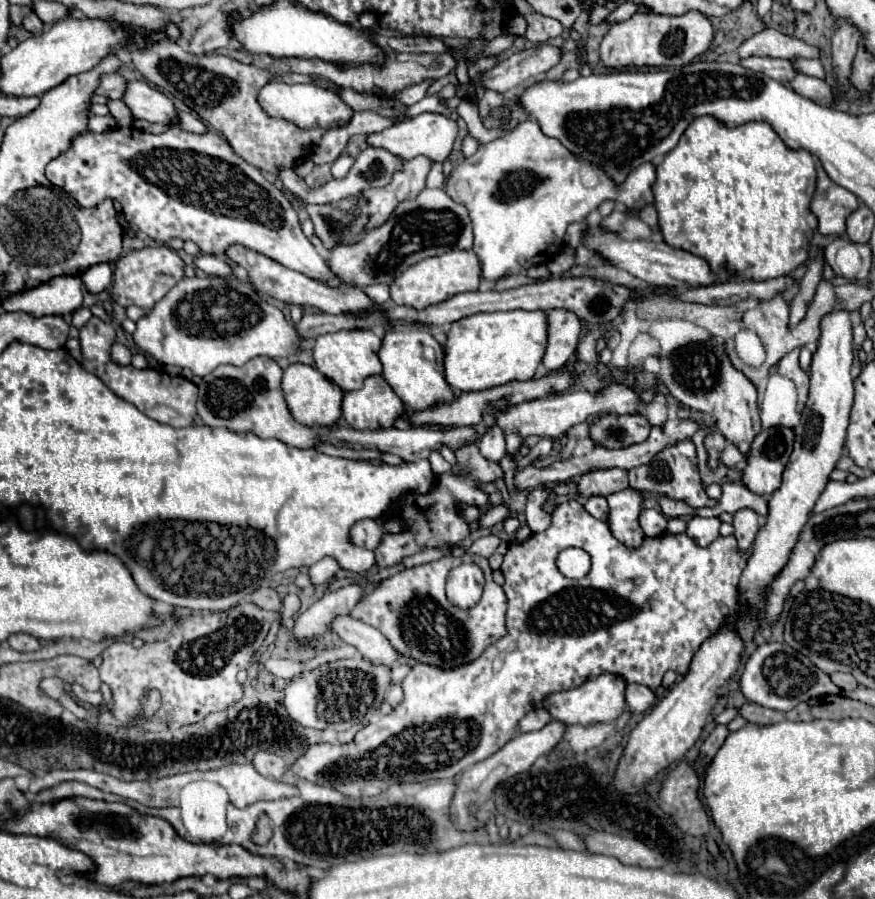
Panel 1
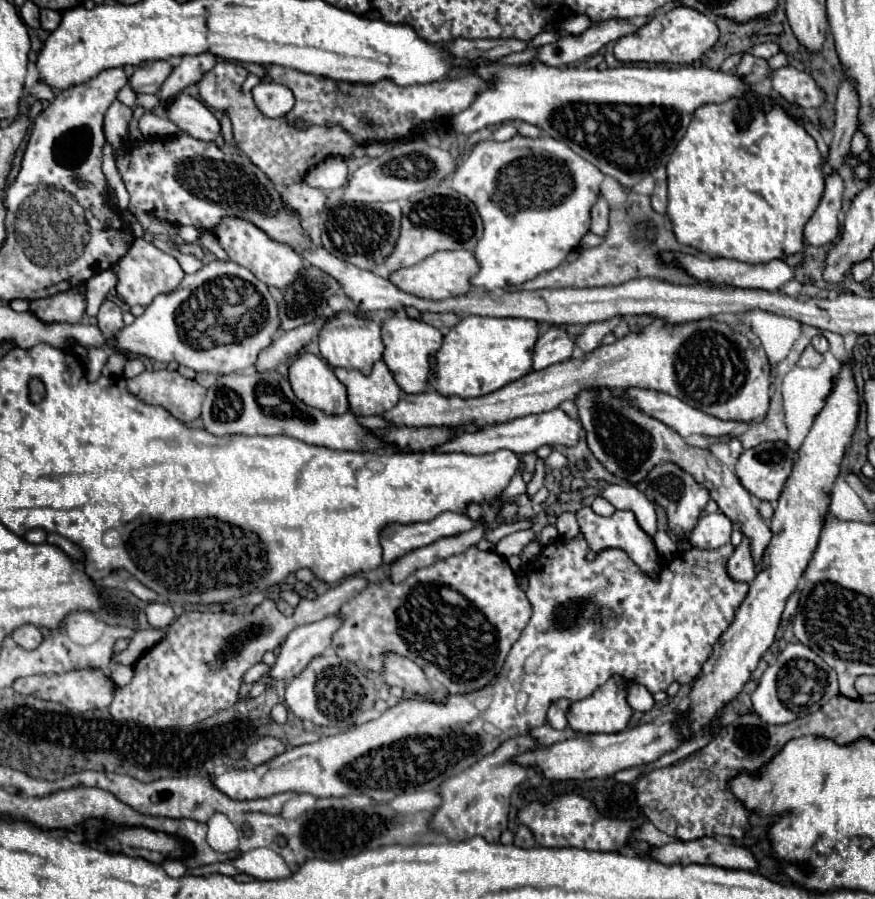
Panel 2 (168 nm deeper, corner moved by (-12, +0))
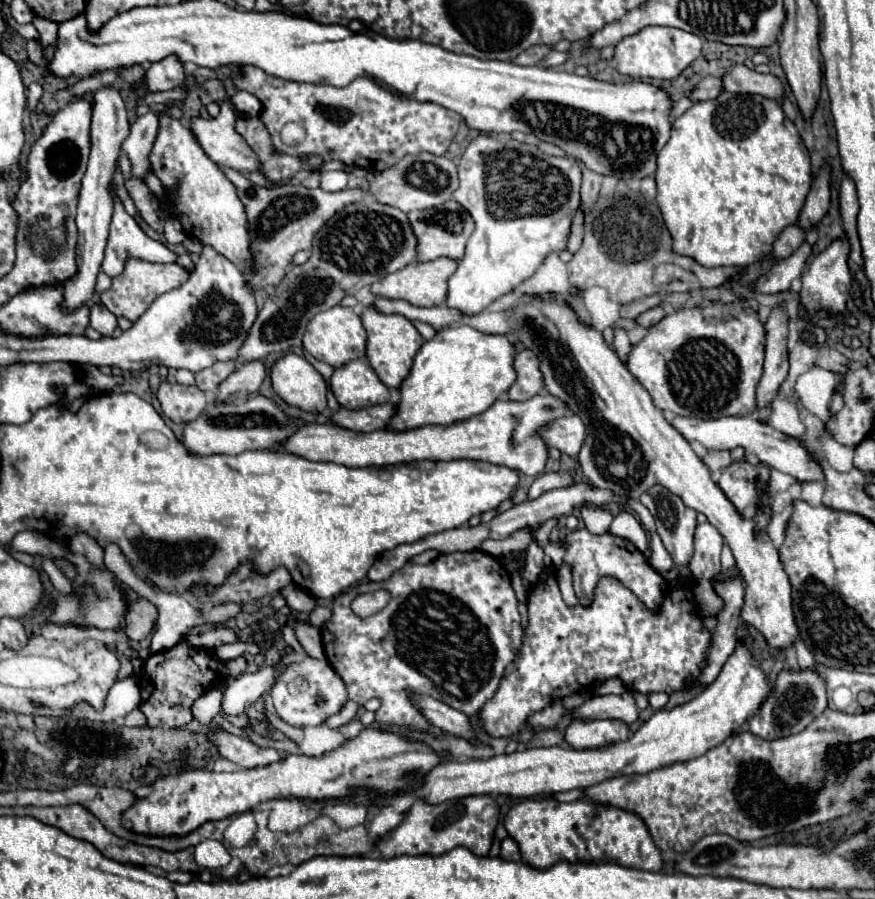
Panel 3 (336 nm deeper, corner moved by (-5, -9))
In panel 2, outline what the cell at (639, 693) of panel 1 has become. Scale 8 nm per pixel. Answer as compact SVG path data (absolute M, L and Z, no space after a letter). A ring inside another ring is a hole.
M631 682L627 688L627 702L633 710L639 710L639 712L647 712L655 704L651 692L643 684L635 684L635 682Z

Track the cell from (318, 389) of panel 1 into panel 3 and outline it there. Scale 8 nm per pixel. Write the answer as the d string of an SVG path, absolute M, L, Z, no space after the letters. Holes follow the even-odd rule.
M286 353L278 363L274 363L270 377L274 391L288 405L314 415L326 411L326 383L308 359Z

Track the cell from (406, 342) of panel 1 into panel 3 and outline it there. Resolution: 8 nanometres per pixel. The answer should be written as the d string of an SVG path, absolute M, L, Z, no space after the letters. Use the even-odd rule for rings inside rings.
M364 307L362 323L368 333L368 361L376 371L378 379L388 389L400 389L404 377L408 377L408 369L412 369L412 357L416 357L416 349L424 343L422 335L414 329L414 325L402 315L382 315L372 307Z

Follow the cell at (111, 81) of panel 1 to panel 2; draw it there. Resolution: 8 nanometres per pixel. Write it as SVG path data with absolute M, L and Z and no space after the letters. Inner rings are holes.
M157 60L145 66L139 66L133 76L129 78L129 84L139 94L157 94L165 82L165 78L171 74L171 64L165 60Z

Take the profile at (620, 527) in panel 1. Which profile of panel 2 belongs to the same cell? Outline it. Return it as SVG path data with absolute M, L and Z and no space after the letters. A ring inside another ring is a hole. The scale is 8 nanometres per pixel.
M585 506L583 510L577 512L577 522L579 522L579 526L581 526L583 538L585 538L587 544L589 544L589 558L595 558L597 554L601 554L601 552L607 550L607 548L621 548L621 550L625 550L627 556L643 570L643 574L647 574L649 578L657 580L657 576L659 576L659 572L661 572L661 566L663 566L663 564L661 564L661 558L659 558L659 554L657 554L657 550L655 550L655 546L653 546L653 540L639 528L637 520L635 520L635 516L633 516L631 512L621 512L621 510L617 510L613 516L605 518L605 516L599 516L599 514L595 514L591 508Z

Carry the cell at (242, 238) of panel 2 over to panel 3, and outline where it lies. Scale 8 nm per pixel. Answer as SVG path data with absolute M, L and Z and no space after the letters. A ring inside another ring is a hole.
M162 117L158 137L150 151L150 165L164 187L170 187L174 183L180 185L176 207L180 211L180 221L182 221L186 235L198 239L202 245L212 245L220 255L228 257L236 267L240 267L244 275L252 275L252 249L248 249L250 237L248 237L248 217L244 217L244 205L240 205L240 199L236 197L236 187L224 177L220 167L202 151L192 131L184 127L178 119Z

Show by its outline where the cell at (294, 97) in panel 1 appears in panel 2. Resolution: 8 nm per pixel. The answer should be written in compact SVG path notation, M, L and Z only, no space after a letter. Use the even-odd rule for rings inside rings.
M259 82L253 90L253 100L257 104L257 108L269 116L269 118L281 118L285 116L291 108L293 108L293 92L287 86L281 84L273 84L273 82Z

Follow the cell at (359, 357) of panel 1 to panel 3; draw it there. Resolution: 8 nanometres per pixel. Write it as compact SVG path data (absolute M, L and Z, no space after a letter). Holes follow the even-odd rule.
M332 307L324 313L318 313L310 323L308 323L308 329L304 333L304 347L310 351L312 357L316 357L318 361L324 361L328 365L332 365L334 369L338 367L344 367L346 363L350 363L352 359L360 357L360 359L366 359L366 329L362 327L362 321L360 317L348 309L348 307Z

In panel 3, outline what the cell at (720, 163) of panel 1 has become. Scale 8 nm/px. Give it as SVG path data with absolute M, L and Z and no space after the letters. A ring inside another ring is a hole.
M722 93L718 99L712 101L698 101L692 105L682 117L678 117L672 123L672 137L666 143L666 147L658 155L658 171L656 171L656 183L658 183L658 195L656 203L662 211L664 223L668 225L668 231L672 233L674 241L674 253L692 257L694 261L700 261L700 265L716 267L716 265L732 265L732 267L744 267L752 265L756 261L764 261L768 255L772 255L772 241L788 227L796 225L796 217L800 215L800 209L804 205L804 199L812 185L812 167L810 167L810 155L800 139L796 125L782 113L782 107L766 97L760 95L738 95L738 93Z

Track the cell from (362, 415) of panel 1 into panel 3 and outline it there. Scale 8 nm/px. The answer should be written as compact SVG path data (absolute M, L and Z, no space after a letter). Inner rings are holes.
M354 359L348 365L334 369L330 385L344 409L364 409L364 405L382 405L390 399L386 385L364 359Z

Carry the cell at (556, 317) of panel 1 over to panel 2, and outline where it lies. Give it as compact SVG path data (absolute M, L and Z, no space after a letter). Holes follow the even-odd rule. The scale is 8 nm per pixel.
M544 323L539 329L539 338L533 348L533 370L565 362L571 358L575 342L558 327Z

